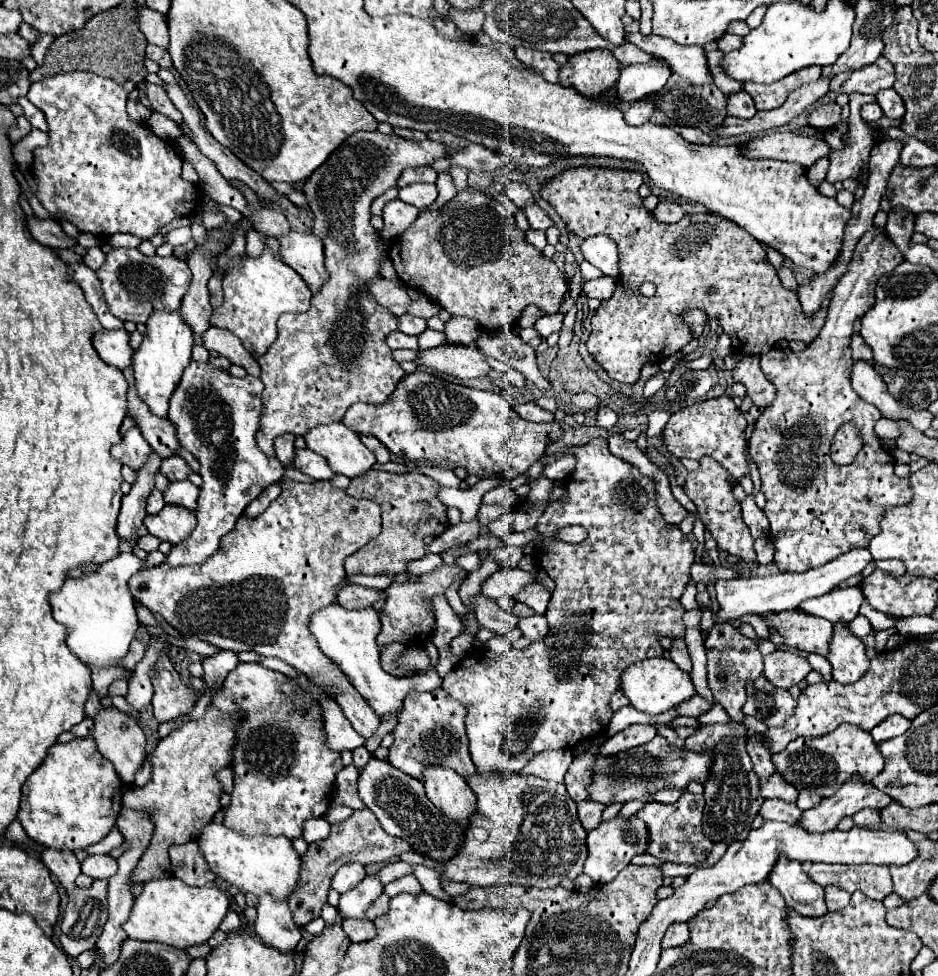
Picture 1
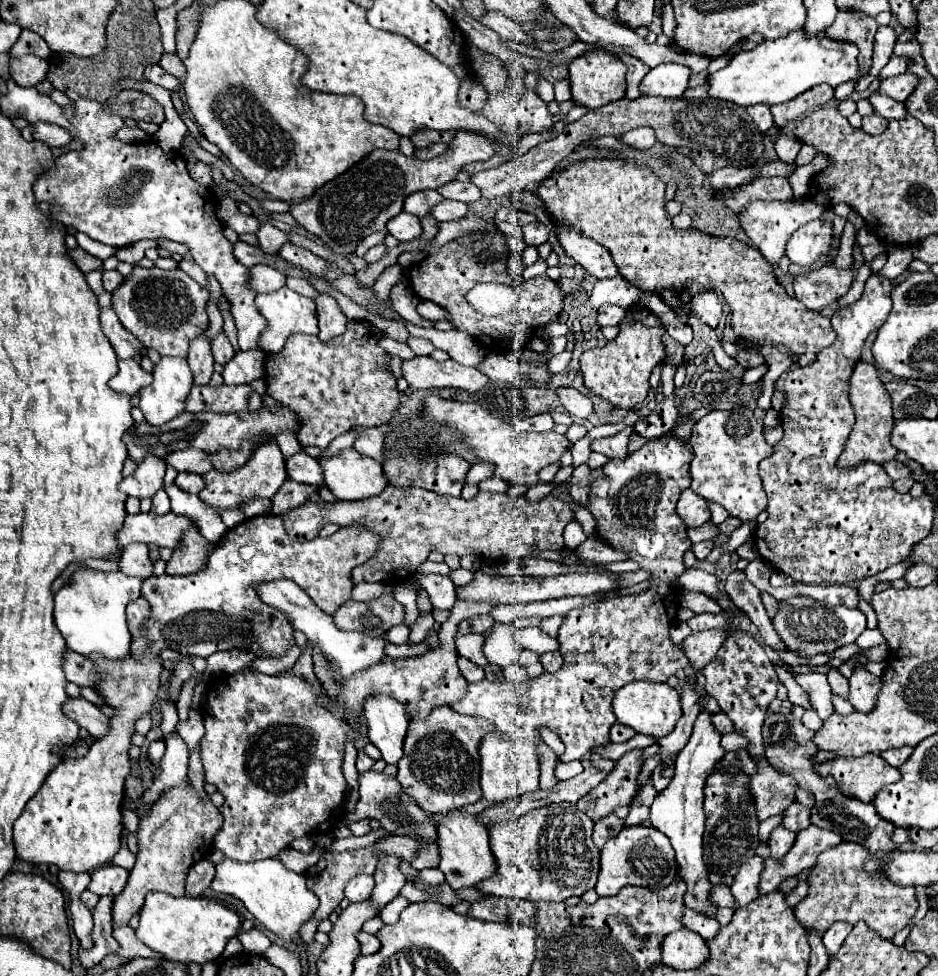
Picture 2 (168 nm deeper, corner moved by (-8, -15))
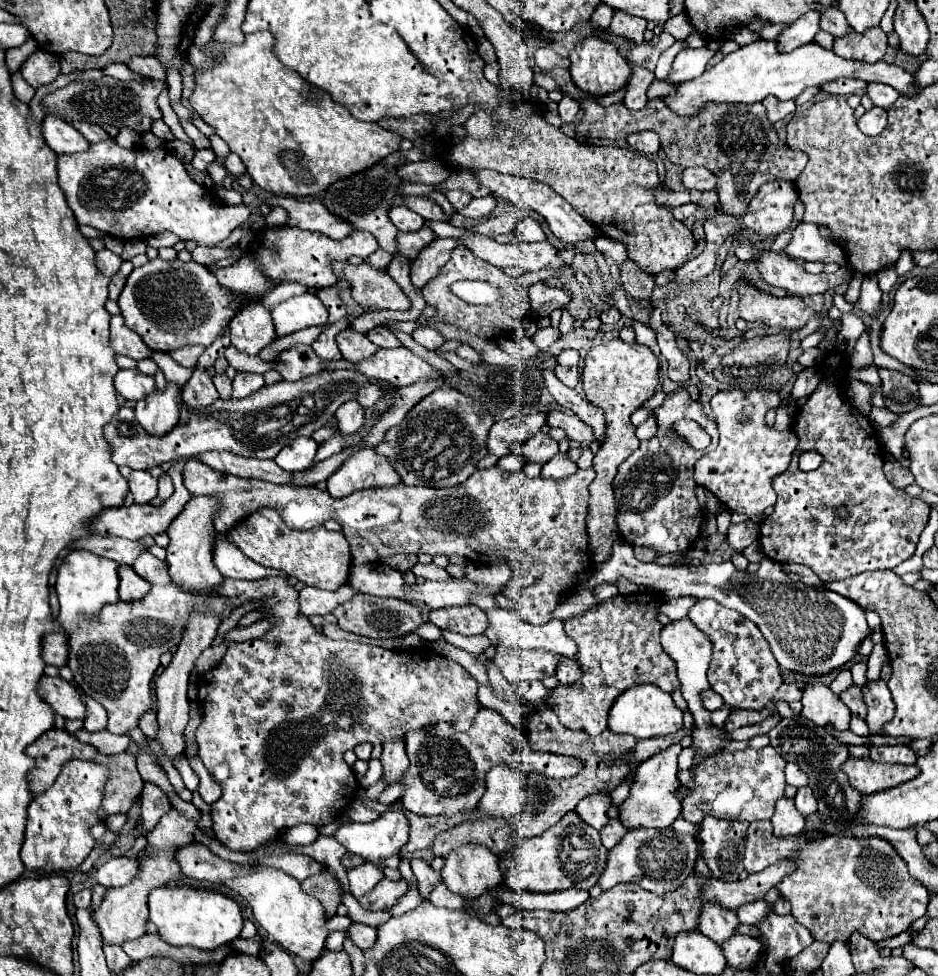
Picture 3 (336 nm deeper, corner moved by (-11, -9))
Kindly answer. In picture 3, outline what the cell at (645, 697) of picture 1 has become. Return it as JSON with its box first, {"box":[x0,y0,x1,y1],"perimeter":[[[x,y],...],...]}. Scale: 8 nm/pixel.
{"box":[608,685,684,739],"perimeter":[[[638,685],[624,691],[612,705],[608,717],[608,729],[612,729],[612,733],[632,735],[636,739],[650,739],[676,733],[678,729],[682,729],[682,725],[684,725],[682,711],[674,705],[670,693],[656,689],[656,685]]]}

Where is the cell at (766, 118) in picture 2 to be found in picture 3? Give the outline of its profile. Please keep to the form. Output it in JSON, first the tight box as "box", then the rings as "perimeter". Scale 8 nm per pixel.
{"box":[762,97,796,123],"perimeter":[[[766,97],[762,103],[768,111],[770,123],[776,123],[776,121],[780,121],[780,119],[784,119],[784,117],[788,117],[796,111],[796,101],[794,99],[792,101],[780,101],[776,97]]]}

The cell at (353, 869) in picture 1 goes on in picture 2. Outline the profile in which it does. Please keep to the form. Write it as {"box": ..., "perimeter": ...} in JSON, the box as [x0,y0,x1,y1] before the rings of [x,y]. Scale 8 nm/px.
{"box":[345,875,373,903],"perimeter":[[[357,875],[345,887],[345,897],[351,903],[361,903],[371,897],[371,891],[373,891],[373,877],[371,875]]]}

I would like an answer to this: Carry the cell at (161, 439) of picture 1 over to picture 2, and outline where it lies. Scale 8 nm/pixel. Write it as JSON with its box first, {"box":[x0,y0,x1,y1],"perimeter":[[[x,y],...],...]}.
{"box":[165,447,213,475],"perimeter":[[[193,447],[183,449],[183,451],[171,451],[169,455],[165,455],[165,463],[175,467],[177,471],[189,471],[189,473],[199,473],[199,475],[213,469],[205,451],[193,449]]]}

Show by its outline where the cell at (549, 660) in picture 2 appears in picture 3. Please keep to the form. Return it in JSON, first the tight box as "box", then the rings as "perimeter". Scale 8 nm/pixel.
{"box":[556,657,582,685],"perimeter":[[[562,657],[562,661],[564,661],[564,665],[560,665],[560,669],[556,671],[558,681],[564,683],[564,685],[572,685],[572,683],[576,683],[576,681],[582,677],[582,669],[580,669],[580,665],[578,665],[576,661],[568,661],[566,657]]]}

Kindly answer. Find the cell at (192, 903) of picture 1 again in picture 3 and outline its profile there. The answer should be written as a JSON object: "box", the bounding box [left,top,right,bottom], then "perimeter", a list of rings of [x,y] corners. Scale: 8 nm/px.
{"box":[148,887,242,951],"perimeter":[[[158,887],[148,899],[150,921],[158,927],[158,935],[176,947],[190,945],[202,951],[218,949],[232,943],[242,931],[242,913],[234,899],[206,889],[192,887]]]}

